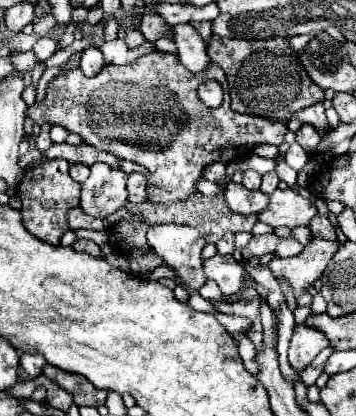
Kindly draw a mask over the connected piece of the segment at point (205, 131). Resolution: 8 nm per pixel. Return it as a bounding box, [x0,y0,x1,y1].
[25,50,287,202]

